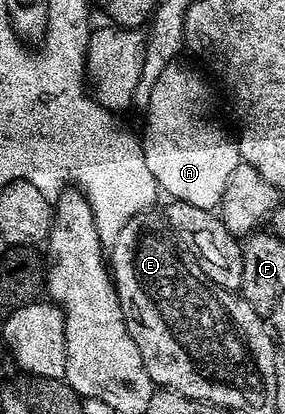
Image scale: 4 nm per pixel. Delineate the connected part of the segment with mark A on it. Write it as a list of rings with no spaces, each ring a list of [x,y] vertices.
[[[172,64],[157,76],[157,84],[149,92],[149,104],[145,108],[147,119],[143,122],[141,145],[145,164],[149,164],[149,172],[153,172],[155,185],[168,195],[168,199],[197,204],[197,208],[214,211],[219,201],[225,196],[225,184],[229,184],[229,176],[233,168],[240,162],[238,145],[223,131],[221,123],[215,119],[215,106],[211,103],[211,90],[187,66]]]

